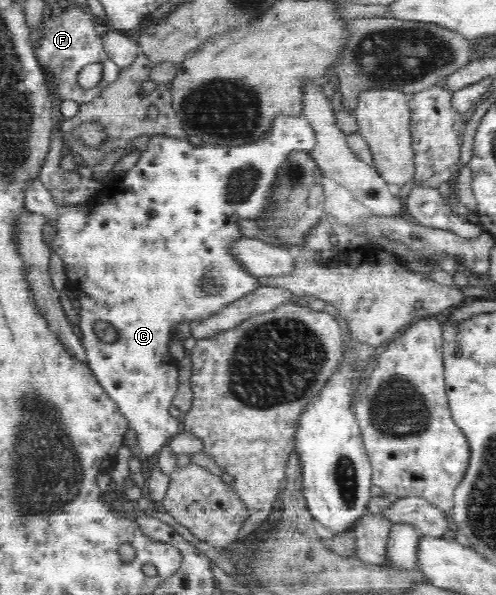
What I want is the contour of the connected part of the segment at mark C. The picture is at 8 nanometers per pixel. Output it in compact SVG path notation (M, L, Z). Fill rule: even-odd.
M276 115L272 125L256 140L252 140L246 144L212 144L199 143L193 140L181 140L175 136L163 135L160 132L154 135L148 135L148 143L144 143L144 151L140 151L139 159L136 163L132 163L132 167L128 167L128 171L120 171L120 175L116 175L103 186L98 197L94 198L85 207L79 211L69 211L68 207L58 206L53 200L52 194L39 178L33 178L26 181L23 188L24 206L32 213L44 214L47 217L47 223L56 227L56 234L52 243L52 248L56 255L64 262L67 281L72 285L72 291L80 303L78 327L80 327L80 341L87 353L87 366L91 369L98 383L104 388L106 394L116 402L117 409L128 422L129 429L132 429L135 435L135 446L130 448L132 457L139 458L141 462L148 459L156 451L162 449L163 445L167 445L169 440L178 435L178 419L170 416L171 401L174 399L178 389L179 373L176 363L172 363L172 355L168 352L168 341L173 331L179 331L182 335L186 334L189 323L196 321L206 321L210 317L214 317L216 313L220 313L228 305L236 303L240 298L246 297L250 293L254 293L264 281L255 275L250 275L244 271L240 262L228 252L227 247L233 244L237 239L252 239L255 228L258 228L258 219L262 219L262 215L266 213L266 209L272 207L272 189L278 181L278 173L284 161L288 159L288 155L295 151L312 151L316 147L316 132L309 125L304 117L294 117L288 115ZM96 321L106 321L113 325L118 332L118 339L111 343L104 342L96 336L94 325Z

